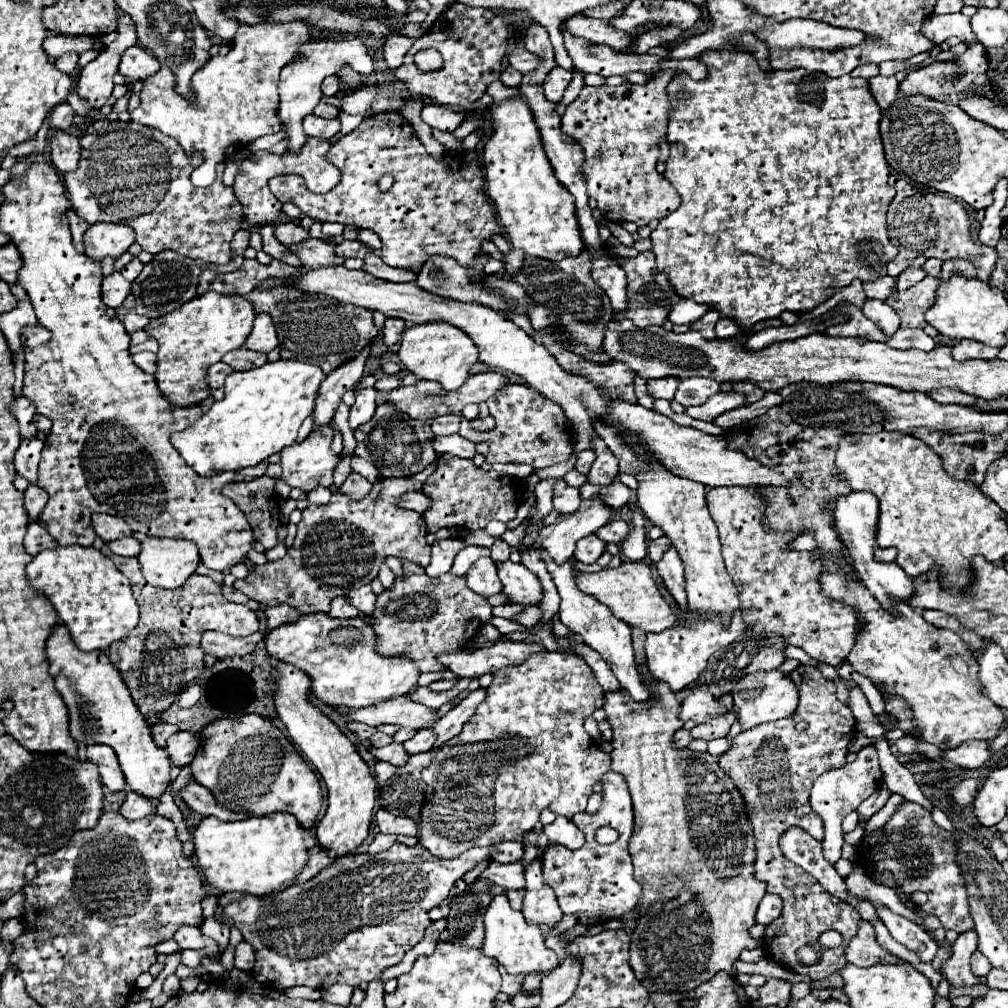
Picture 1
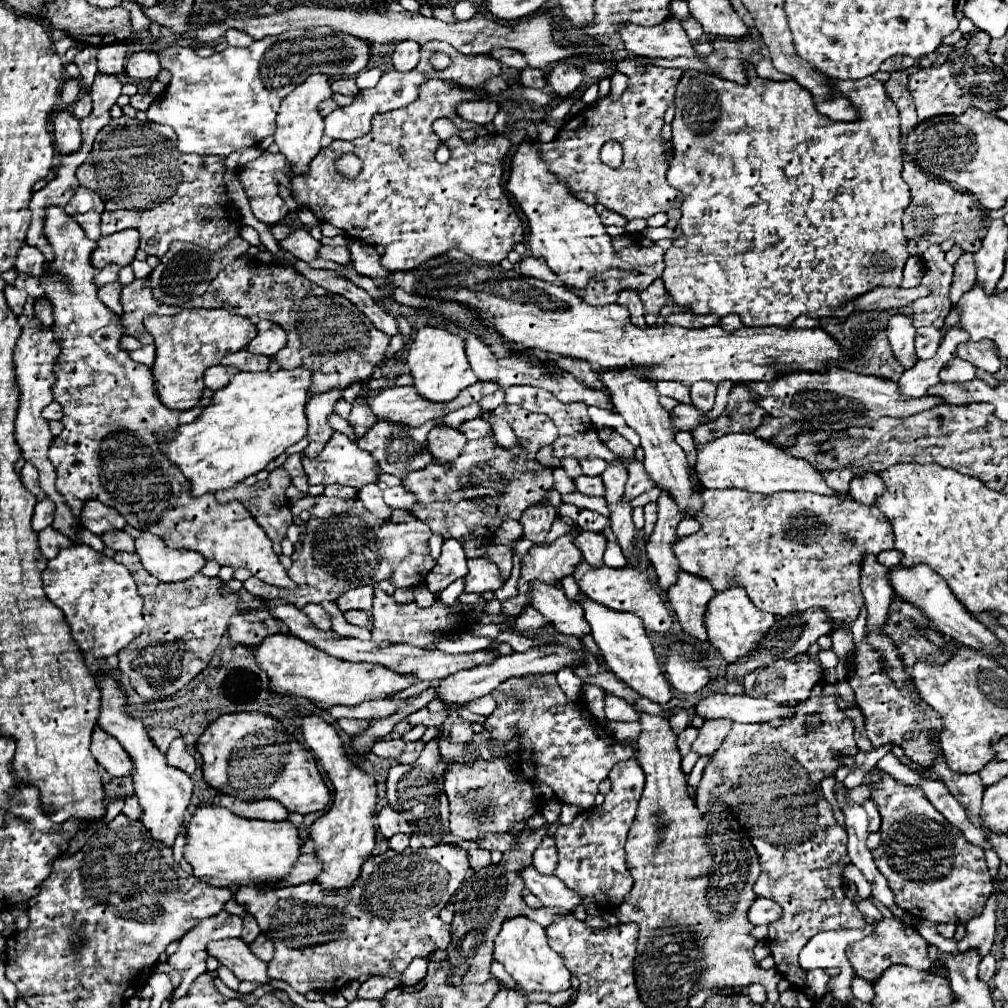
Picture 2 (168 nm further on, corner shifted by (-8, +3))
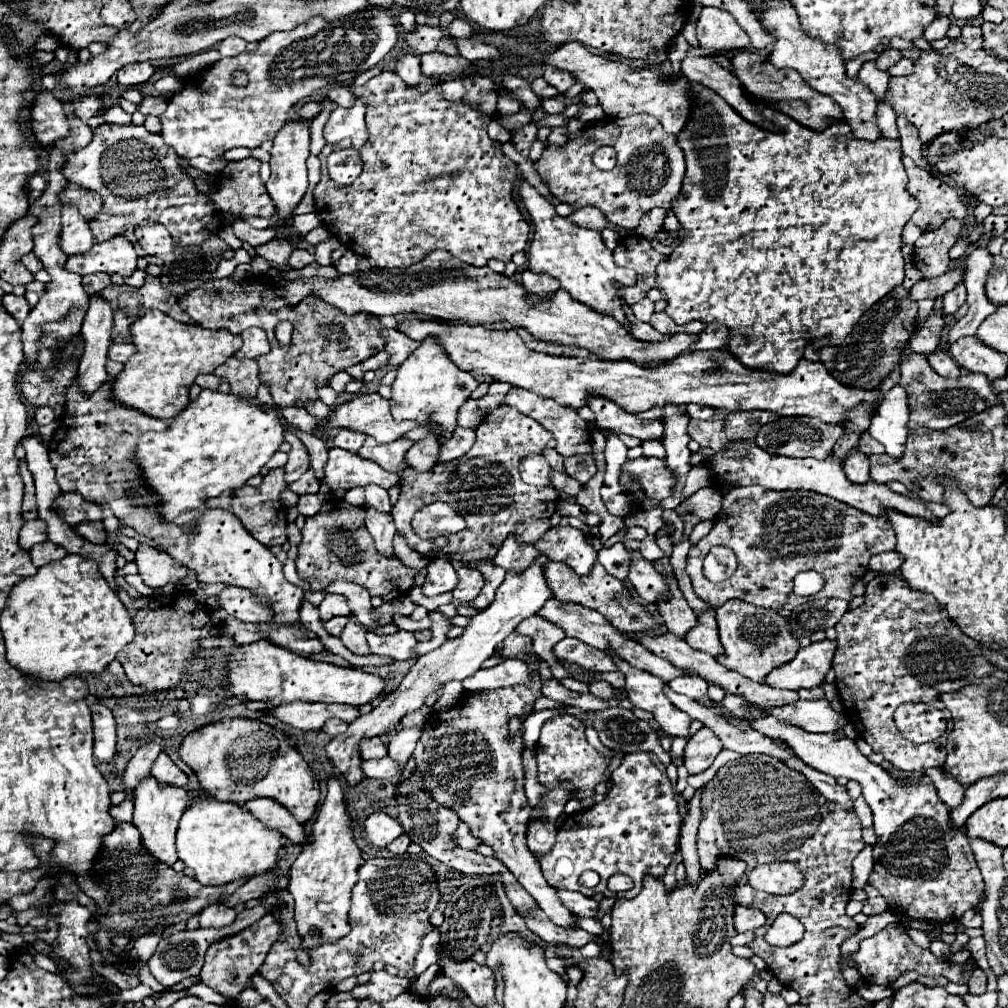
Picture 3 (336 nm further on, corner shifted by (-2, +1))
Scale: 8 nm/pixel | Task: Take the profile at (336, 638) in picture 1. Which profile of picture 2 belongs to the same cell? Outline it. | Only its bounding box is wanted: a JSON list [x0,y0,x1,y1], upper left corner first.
[254,634,418,708]

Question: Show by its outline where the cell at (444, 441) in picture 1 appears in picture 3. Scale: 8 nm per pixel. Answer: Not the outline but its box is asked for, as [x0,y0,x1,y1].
[406,436,440,472]

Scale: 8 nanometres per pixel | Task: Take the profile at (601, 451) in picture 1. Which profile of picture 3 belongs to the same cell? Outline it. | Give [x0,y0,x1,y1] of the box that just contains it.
[628,552,670,604]

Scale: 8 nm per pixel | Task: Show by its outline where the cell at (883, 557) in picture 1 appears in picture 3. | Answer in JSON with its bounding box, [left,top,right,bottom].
[870,552,904,574]

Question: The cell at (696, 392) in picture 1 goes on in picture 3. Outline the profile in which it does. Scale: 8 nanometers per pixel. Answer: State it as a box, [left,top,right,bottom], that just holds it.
[688,404,714,420]

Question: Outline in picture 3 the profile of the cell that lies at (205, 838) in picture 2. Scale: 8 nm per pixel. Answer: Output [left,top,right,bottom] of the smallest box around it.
[176,798,282,886]

